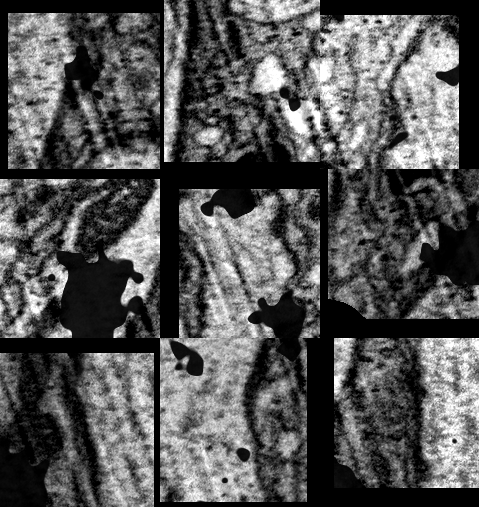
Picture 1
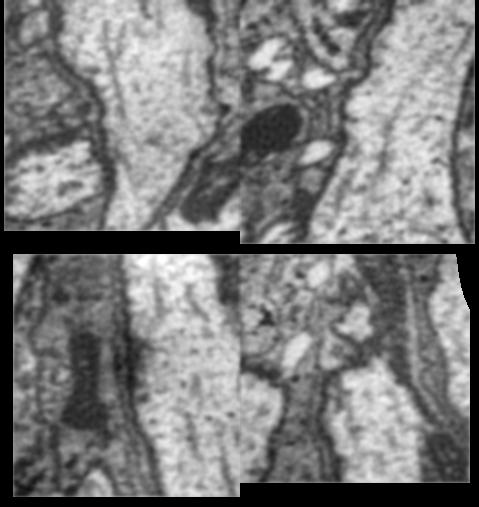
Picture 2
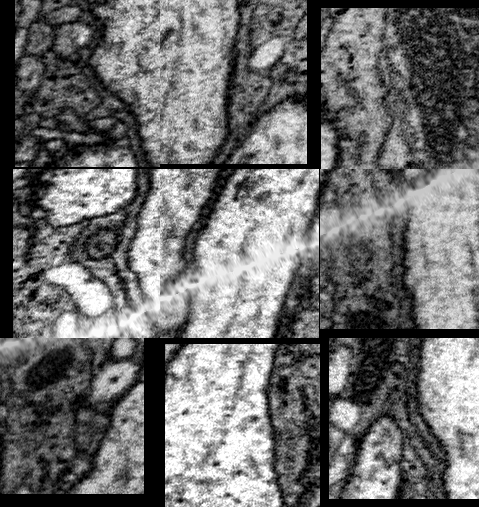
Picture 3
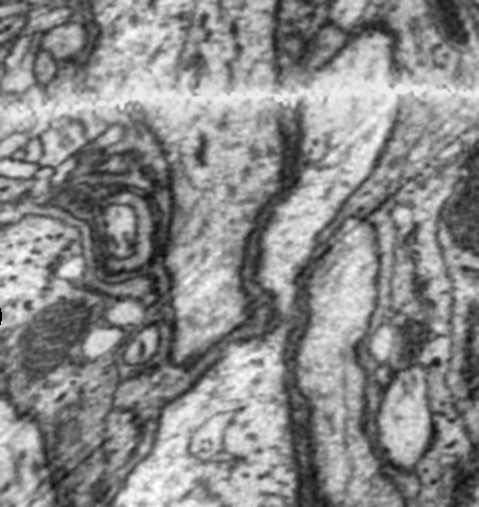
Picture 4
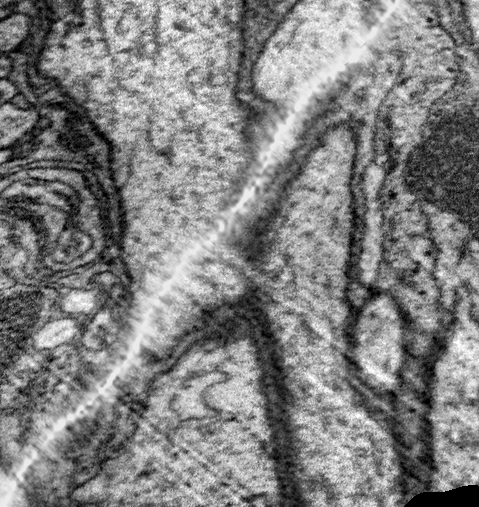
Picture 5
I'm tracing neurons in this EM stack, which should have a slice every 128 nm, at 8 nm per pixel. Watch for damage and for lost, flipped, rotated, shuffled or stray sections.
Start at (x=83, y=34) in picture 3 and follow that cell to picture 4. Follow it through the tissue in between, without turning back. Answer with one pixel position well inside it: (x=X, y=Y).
(x=71, y=38)

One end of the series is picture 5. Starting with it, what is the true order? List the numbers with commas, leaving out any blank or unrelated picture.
5, 4, 3, 2, 1

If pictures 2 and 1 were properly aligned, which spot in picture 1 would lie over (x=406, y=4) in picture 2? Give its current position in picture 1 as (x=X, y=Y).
(x=83, y=246)

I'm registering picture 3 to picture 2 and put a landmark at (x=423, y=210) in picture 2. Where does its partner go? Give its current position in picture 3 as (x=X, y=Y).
(x=232, y=463)

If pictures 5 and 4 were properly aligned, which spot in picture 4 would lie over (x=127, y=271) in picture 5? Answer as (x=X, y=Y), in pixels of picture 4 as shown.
(x=171, y=287)

